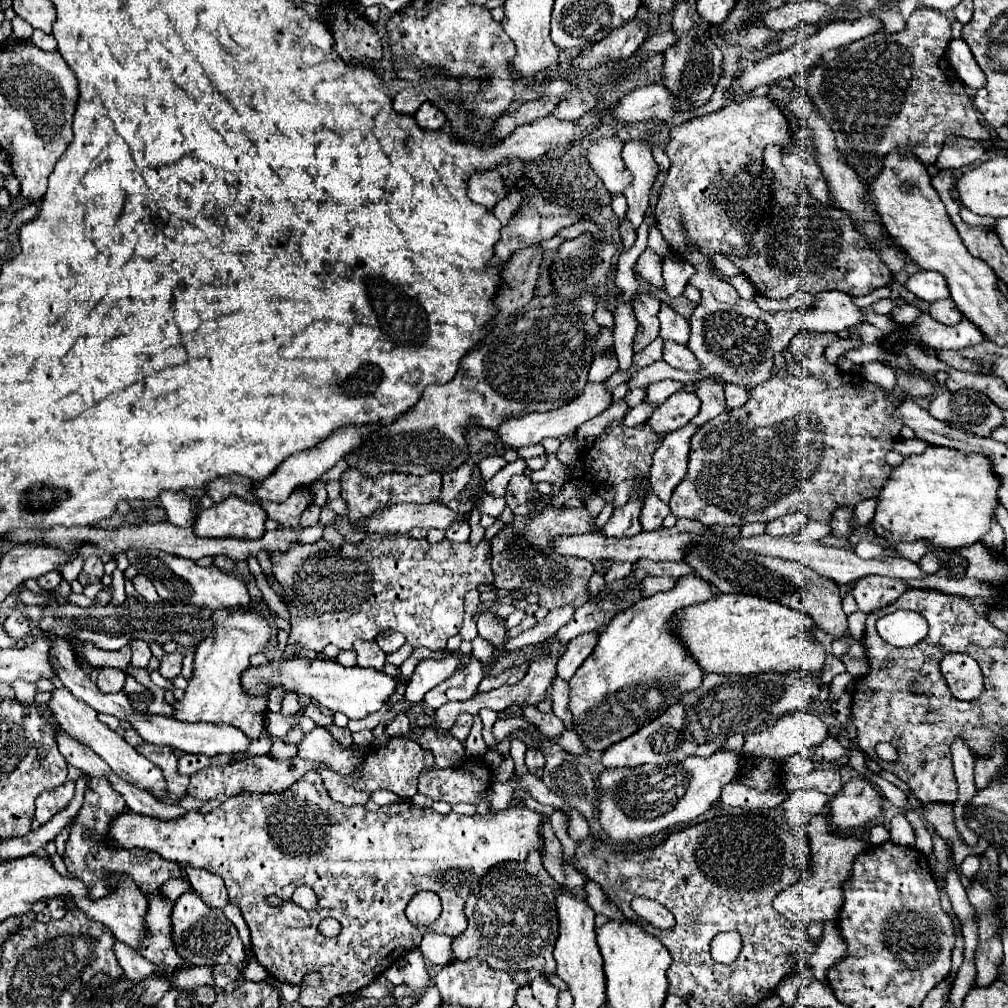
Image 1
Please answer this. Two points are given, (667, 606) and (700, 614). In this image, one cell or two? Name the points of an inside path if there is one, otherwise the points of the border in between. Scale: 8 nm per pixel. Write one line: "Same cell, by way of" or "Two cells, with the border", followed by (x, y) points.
Two cells, with the border (676, 629), (675, 625), (673, 625), (673, 617), (678, 612), (684, 611), (684, 608), (694, 607), (696, 604), (712, 599)

